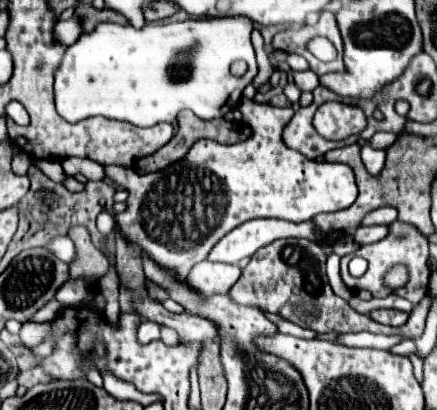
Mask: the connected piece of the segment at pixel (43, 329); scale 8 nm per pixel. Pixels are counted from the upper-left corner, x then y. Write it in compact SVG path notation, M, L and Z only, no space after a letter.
M26 322L26 324L22 324L20 338L26 346L36 346L40 342L40 338L44 340L50 332L52 332L52 322L42 322L42 324Z

